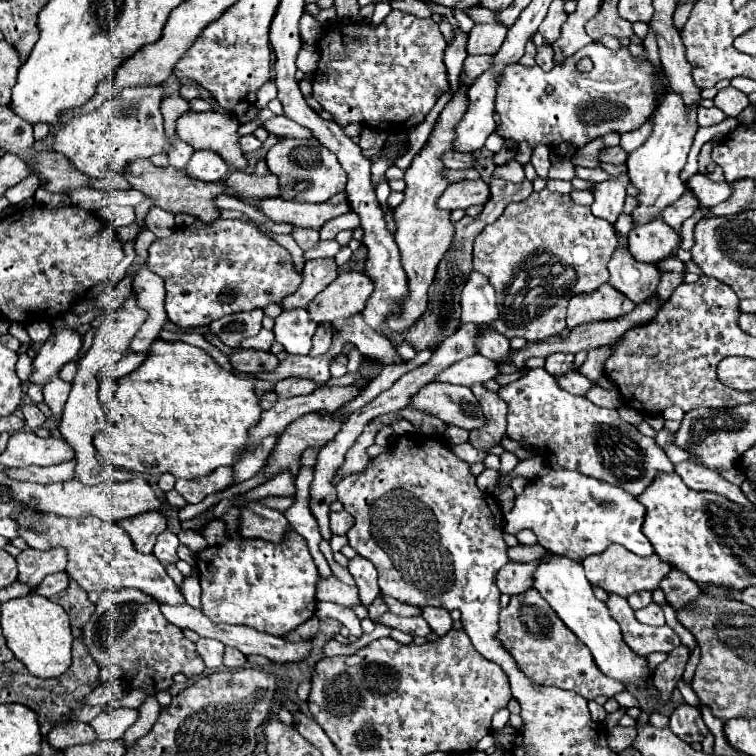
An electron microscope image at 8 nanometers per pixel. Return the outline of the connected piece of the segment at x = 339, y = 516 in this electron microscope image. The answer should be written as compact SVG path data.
M341 510L341 512L331 512L331 516L329 516L329 520L331 520L331 532L333 534L347 534L347 530L351 528L351 524L353 524L353 518L349 516L349 512L345 512L345 510Z

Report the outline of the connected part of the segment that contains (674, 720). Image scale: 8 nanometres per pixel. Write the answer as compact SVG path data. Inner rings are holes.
M683 704L679 706L673 714L671 714L671 724L669 728L673 730L673 734L677 734L681 740L685 742L703 742L703 738L709 734L701 714L697 708Z

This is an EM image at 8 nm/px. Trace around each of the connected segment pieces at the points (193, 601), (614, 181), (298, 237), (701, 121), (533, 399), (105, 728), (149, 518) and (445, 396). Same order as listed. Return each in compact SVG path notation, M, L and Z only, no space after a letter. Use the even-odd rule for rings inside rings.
M185 578L183 580L183 596L187 600L187 604L191 604L193 608L201 608L201 586L197 578Z
M621 174L621 176L611 176L609 182L601 182L595 186L595 192L593 192L595 202L591 204L591 210L597 218L603 218L609 224L615 224L615 220L623 212L627 182L629 178Z
M295 228L295 230L291 232L291 236L295 238L295 242L297 242L303 250L309 250L309 248L313 248L313 246L319 242L319 232L317 232L317 230Z
M699 106L699 110L697 110L697 124L699 126L715 126L715 124L719 124L719 122L723 122L727 116L719 110L719 108L701 108Z
M535 368L527 370L523 378L517 382L511 382L499 390L499 396L507 402L509 412L507 412L507 436L527 444L533 448L537 454L547 454L547 462L551 468L559 470L577 470L585 476L609 482L613 486L619 486L627 490L633 496L643 494L647 484L655 480L659 472L673 472L673 464L663 452L663 448L657 446L657 442L649 436L643 436L635 426L627 424L621 420L617 410L601 408L589 402L585 396L573 396L565 390L561 390L555 382L555 378L545 370L545 368Z
M117 708L111 714L99 714L95 716L89 726L95 730L99 740L119 740L123 738L125 730L137 720L137 710L135 708Z
M147 512L131 520L119 520L119 526L131 536L135 550L151 554L157 536L165 530L165 516L161 512Z
M431 382L411 398L409 406L415 406L427 414L441 418L447 424L465 428L469 432L487 424L477 398L467 386Z

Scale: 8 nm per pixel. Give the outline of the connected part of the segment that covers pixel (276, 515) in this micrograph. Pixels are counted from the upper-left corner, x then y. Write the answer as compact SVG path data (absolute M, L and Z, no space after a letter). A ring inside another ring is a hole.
M251 502L247 508L241 510L241 530L243 538L263 538L269 542L283 542L287 532L291 532L291 524L287 522L285 514L267 508L259 502Z

